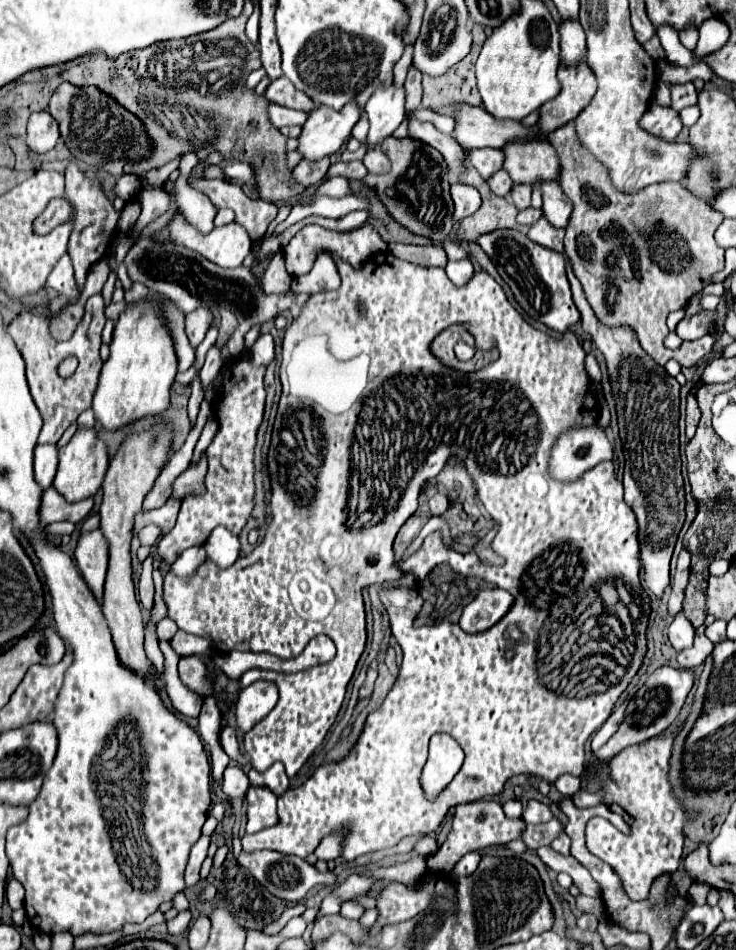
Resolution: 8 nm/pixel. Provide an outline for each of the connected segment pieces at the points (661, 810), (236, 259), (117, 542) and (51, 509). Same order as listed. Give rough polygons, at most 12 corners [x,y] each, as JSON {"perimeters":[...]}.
{"perimeters":[[[675,735],[611,761],[588,850],[627,895],[647,897],[681,863],[685,815],[667,775]],[[173,213],[171,239],[219,267],[239,267],[251,237],[237,223],[201,235]],[[167,427],[131,435],[103,481],[109,543],[103,615],[123,665],[155,673],[143,651],[131,575],[133,517],[161,473]],[[53,487],[43,491],[39,521],[79,523],[93,499],[67,503]]]}

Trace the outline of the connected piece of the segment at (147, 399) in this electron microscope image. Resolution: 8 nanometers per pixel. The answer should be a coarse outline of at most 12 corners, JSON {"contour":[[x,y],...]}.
{"contour":[[147,299],[115,323],[93,395],[117,431],[171,407],[177,357]]}

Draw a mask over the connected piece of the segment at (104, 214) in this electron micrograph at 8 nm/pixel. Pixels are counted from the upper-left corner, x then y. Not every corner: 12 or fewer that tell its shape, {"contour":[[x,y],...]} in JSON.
{"contour":[[75,161],[67,165],[73,207],[69,257],[75,279],[109,247],[119,211]]}

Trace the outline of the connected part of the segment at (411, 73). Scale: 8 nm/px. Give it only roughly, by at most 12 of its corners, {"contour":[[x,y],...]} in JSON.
{"contour":[[411,65],[405,81],[405,107],[421,105],[421,73]]}

